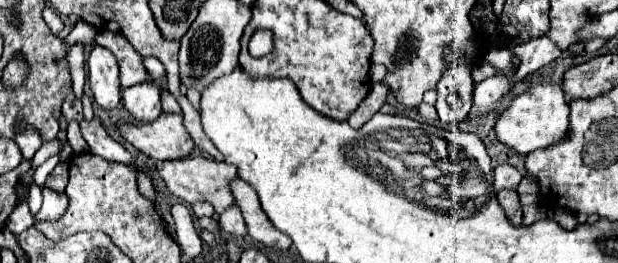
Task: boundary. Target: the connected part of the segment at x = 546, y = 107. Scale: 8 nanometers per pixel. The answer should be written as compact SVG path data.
M541 82L529 86L523 94L517 94L511 100L509 108L505 108L495 122L495 134L499 142L515 150L517 154L529 154L537 148L563 140L563 136L567 134L567 126L569 126L569 104L565 102L561 86L553 82Z

